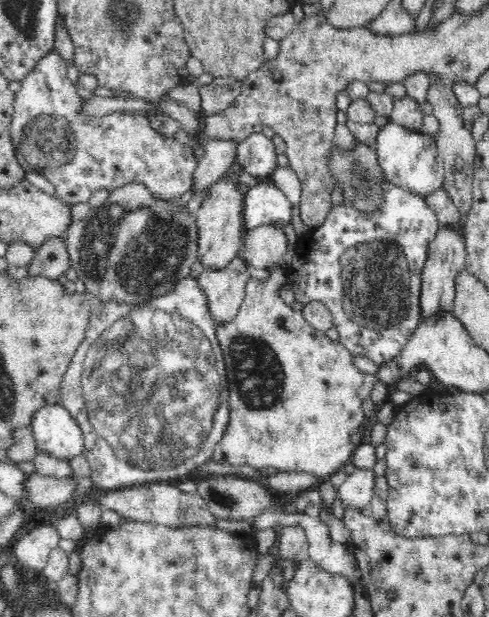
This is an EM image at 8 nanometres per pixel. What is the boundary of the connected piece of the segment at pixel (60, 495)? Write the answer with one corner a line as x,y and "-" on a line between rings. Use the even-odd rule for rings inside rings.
36,472
26,476
25,491
29,496
31,506
36,508
54,509
69,504
72,500
72,492
78,478
75,475
68,478
56,478
55,476
42,476

